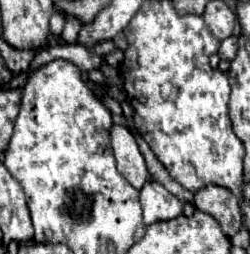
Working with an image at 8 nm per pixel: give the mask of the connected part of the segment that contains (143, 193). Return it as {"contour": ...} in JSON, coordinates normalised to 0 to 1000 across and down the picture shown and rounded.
{"contour":[[[592,713],[560,744],[560,807],[568,807],[568,846],[584,886],[728,846],[728,799],[680,752],[664,752],[656,728],[624,713]]]}

